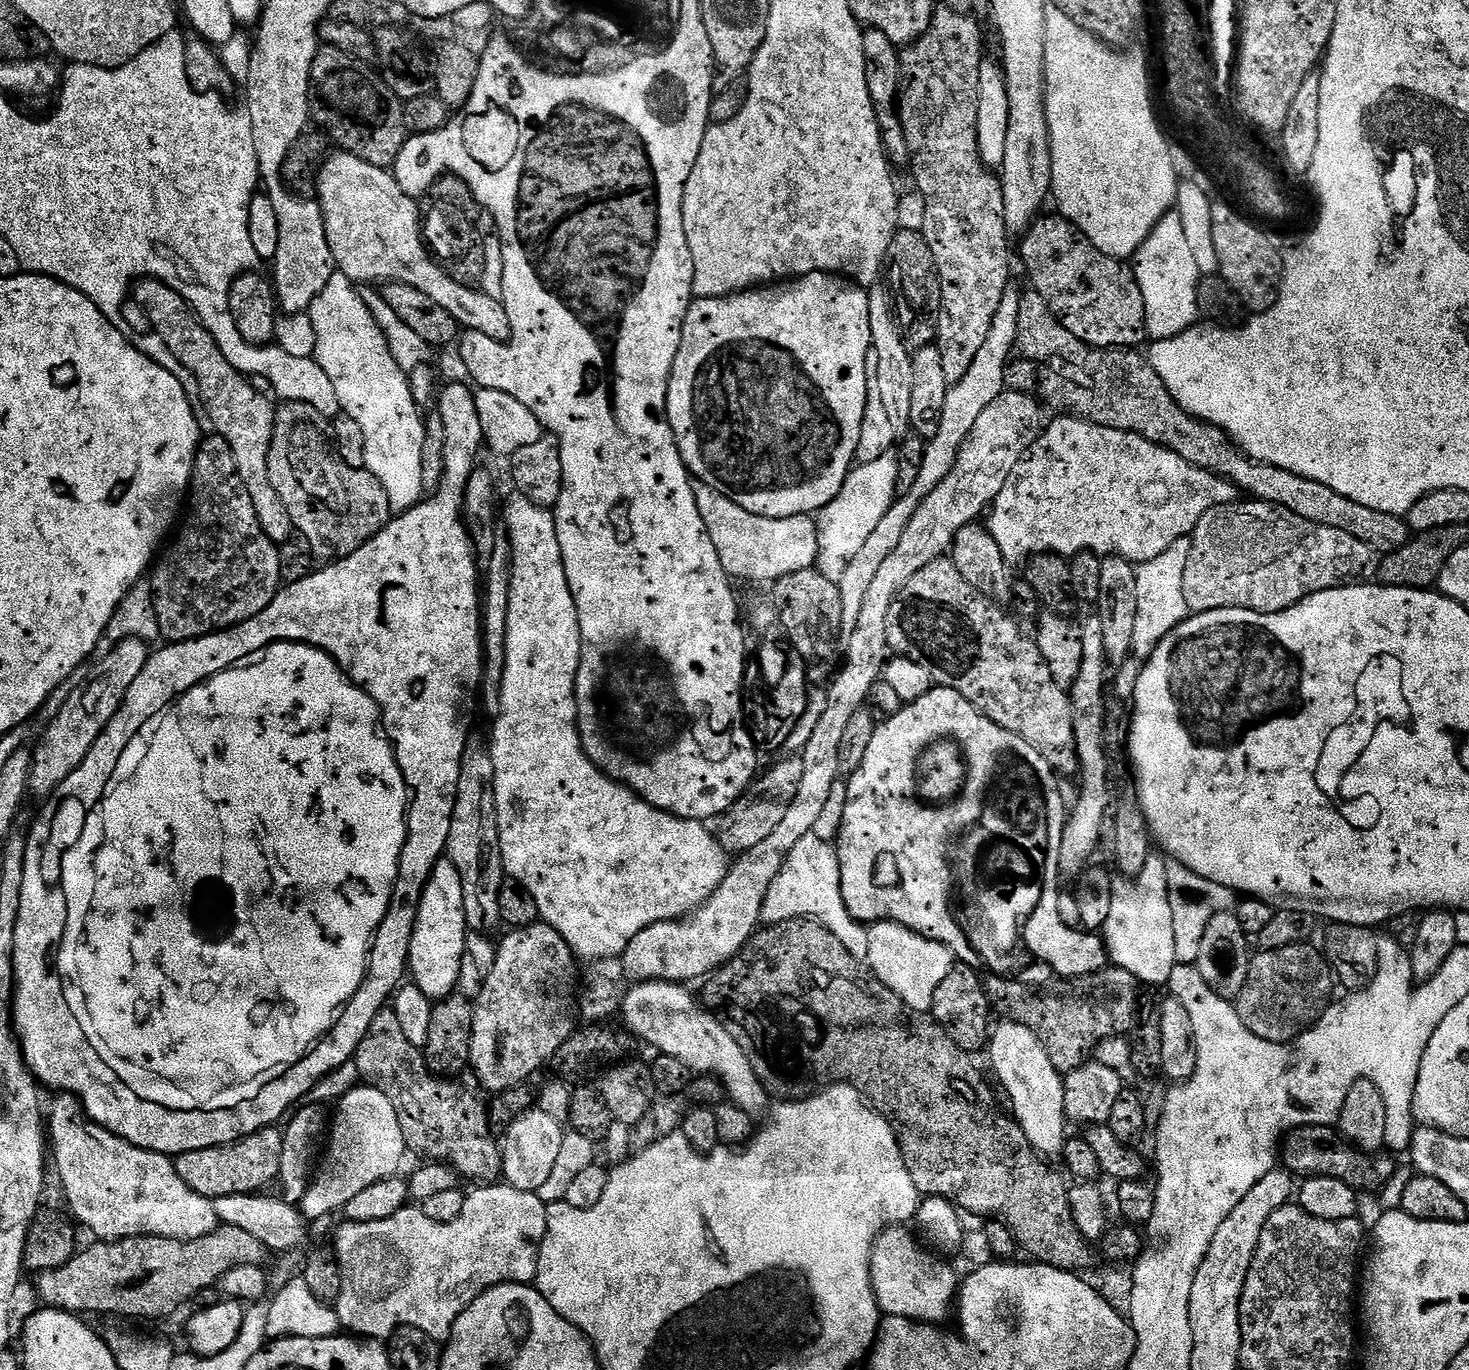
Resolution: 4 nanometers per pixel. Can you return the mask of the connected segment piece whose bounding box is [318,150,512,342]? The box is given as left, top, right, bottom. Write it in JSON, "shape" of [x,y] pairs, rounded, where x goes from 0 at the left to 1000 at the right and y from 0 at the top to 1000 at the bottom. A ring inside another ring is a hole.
{"shape":[[[227,110],[218,121],[216,148],[221,155],[223,176],[229,196],[240,206],[247,208],[259,204],[282,209],[287,212],[287,215],[295,218],[298,223],[306,226],[314,240],[327,242],[331,247],[340,250],[348,248],[349,236],[342,218],[312,207],[295,189],[287,169],[287,152],[286,155],[283,150],[285,148],[275,141],[265,123],[246,118],[246,115],[240,114],[239,111]]]}

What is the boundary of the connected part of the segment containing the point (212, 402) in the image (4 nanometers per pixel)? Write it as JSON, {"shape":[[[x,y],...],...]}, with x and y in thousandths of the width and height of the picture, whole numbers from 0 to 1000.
{"shape":[[[99,203],[92,208],[91,218],[98,224],[99,229],[102,229],[104,243],[113,250],[117,259],[120,260],[120,266],[127,269],[136,280],[139,298],[147,312],[145,313],[154,320],[154,323],[157,323],[157,328],[159,328],[159,337],[162,337],[165,352],[167,358],[170,358],[178,387],[189,399],[197,396],[200,391],[199,379],[182,350],[182,332],[185,328],[185,318],[188,315],[189,296],[185,296],[173,281],[169,280],[172,280],[170,275],[155,264],[146,243],[138,236],[133,225],[124,218],[124,215],[121,215],[121,212],[111,204]]]}

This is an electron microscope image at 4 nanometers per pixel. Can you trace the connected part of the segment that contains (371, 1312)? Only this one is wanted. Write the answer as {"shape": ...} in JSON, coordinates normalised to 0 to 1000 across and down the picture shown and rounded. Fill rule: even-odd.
{"shape":[[[335,863],[332,866],[325,867],[327,868],[322,873],[318,874],[315,887],[309,892],[295,892],[295,889],[290,889],[290,886],[285,881],[278,880],[260,892],[232,893],[232,896],[229,899],[227,913],[231,922],[234,923],[236,936],[234,945],[230,950],[230,957],[233,966],[238,973],[245,977],[250,977],[253,980],[261,980],[263,979],[263,975],[269,976],[273,969],[284,969],[293,974],[293,977],[304,980],[308,977],[308,969],[313,961],[332,941],[337,940],[338,937],[362,937],[368,931],[369,909],[374,899],[374,882],[370,880],[370,872],[353,869],[345,863]]]}

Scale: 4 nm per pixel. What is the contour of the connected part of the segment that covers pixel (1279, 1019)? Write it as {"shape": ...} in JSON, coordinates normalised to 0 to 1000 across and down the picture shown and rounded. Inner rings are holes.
{"shape":[[[893,688],[879,689],[875,692],[858,693],[853,697],[850,719],[844,725],[841,734],[841,739],[847,748],[856,755],[856,758],[868,762],[880,762],[884,760],[899,744],[900,740],[905,738],[904,729],[906,728],[907,723],[911,721],[911,715],[903,697],[899,693],[898,695],[894,690]]]}

